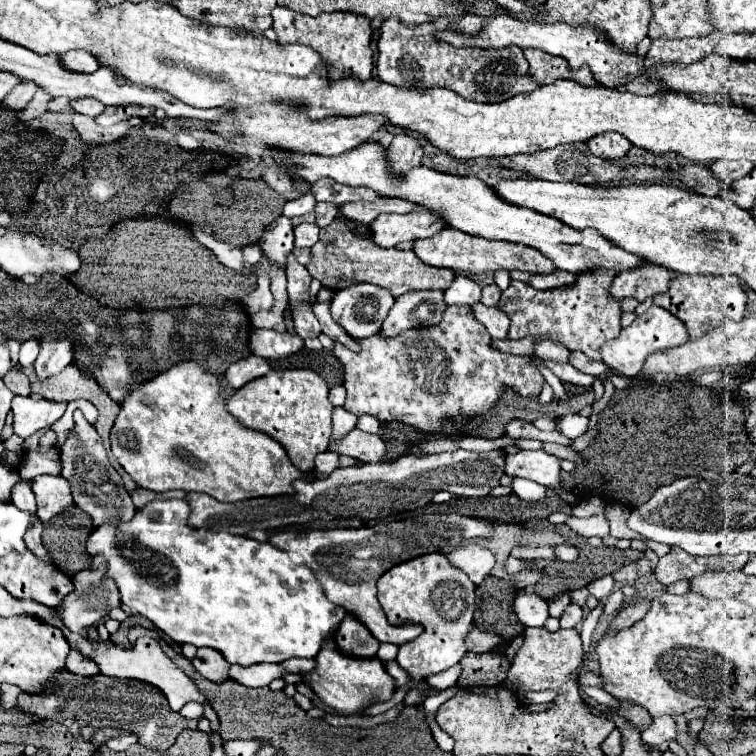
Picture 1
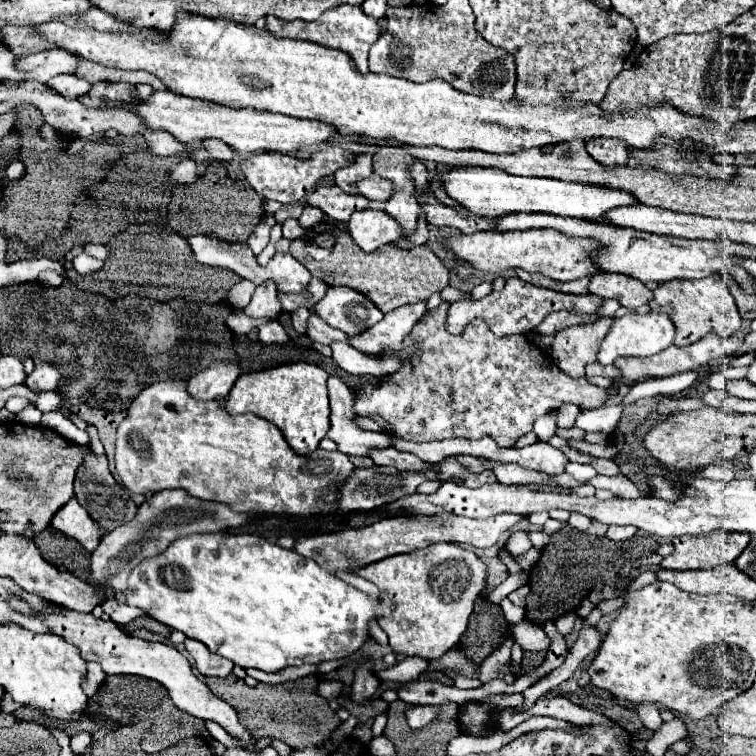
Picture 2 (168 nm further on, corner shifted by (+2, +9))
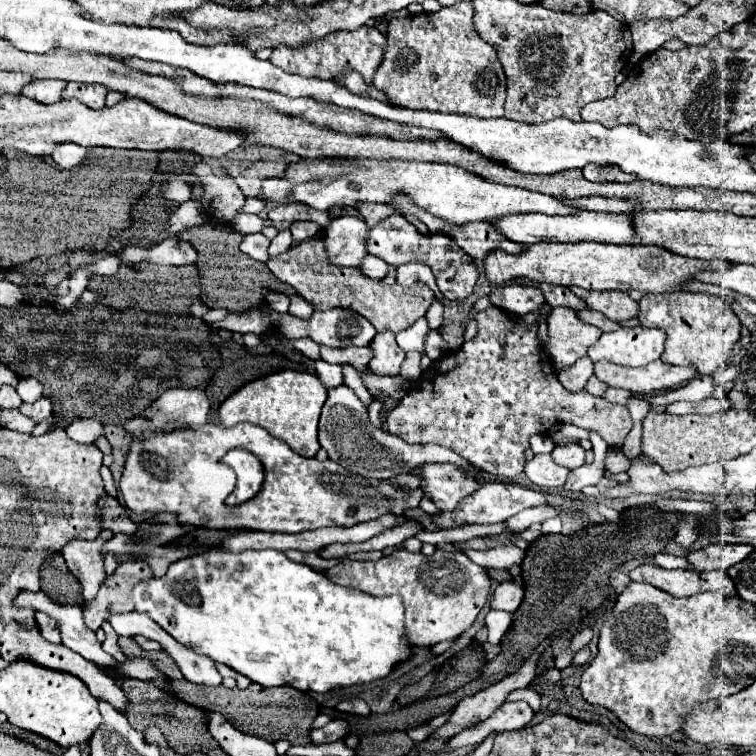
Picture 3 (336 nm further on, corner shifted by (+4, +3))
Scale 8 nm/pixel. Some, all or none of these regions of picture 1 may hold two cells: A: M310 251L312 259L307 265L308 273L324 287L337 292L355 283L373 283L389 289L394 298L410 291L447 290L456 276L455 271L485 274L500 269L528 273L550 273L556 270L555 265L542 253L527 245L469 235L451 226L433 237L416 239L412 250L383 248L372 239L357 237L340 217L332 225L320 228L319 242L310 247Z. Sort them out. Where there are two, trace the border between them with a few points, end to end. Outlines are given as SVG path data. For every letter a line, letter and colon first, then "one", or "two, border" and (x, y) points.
A: two, border (412, 249), (414, 254), (424, 264), (450, 268), (454, 272)

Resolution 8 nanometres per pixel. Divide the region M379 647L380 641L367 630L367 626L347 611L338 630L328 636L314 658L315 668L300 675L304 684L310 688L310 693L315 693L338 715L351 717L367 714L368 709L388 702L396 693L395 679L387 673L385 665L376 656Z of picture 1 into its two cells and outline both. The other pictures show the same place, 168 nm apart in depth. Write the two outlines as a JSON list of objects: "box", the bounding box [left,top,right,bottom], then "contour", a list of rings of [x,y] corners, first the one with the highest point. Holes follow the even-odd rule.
[{"box":[336,612,380,657],"contour":[[[345,612],[336,632],[336,644],[342,652],[355,657],[376,657],[380,647],[380,641],[374,637],[367,626],[353,616],[351,612]]]},{"box":[300,632,396,717],"contour":[[[332,632],[324,641],[319,653],[314,658],[315,668],[308,673],[300,673],[304,684],[315,693],[319,699],[337,711],[338,715],[351,717],[352,715],[367,714],[368,709],[377,704],[388,702],[396,693],[395,679],[387,673],[381,659],[376,657],[362,658],[342,652],[336,644],[336,632]]]}]

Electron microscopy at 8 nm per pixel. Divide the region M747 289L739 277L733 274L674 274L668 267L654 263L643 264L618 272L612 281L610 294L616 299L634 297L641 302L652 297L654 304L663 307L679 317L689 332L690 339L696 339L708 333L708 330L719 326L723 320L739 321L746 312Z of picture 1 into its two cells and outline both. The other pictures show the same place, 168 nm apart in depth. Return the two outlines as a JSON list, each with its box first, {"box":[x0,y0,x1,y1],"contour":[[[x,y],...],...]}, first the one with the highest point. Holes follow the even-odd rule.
[{"box":[610,263,674,302],"contour":[[[654,263],[643,264],[618,272],[612,281],[610,294],[616,299],[634,297],[641,302],[648,297],[664,293],[667,290],[674,272]]]},{"box":[654,274,747,339],"contour":[[[674,274],[664,293],[654,295],[654,304],[663,307],[679,317],[689,332],[690,339],[696,339],[708,333],[708,330],[719,326],[723,320],[739,321],[746,312],[747,289],[739,277],[733,274]]]}]

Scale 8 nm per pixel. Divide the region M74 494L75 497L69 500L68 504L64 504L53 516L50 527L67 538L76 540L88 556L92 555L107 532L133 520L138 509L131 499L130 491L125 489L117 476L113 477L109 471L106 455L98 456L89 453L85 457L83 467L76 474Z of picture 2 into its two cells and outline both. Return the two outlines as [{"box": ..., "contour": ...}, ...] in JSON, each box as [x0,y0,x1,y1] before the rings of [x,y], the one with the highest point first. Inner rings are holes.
[{"box":[74,453,137,532],"contour":[[[89,453],[85,457],[85,463],[76,474],[76,483],[74,483],[74,494],[79,505],[85,508],[85,511],[97,524],[100,524],[104,531],[111,532],[119,526],[133,520],[137,512],[137,505],[131,499],[130,491],[121,485],[117,476],[113,477],[108,468],[106,455],[98,456]]]},{"box":[50,498,107,556],"contour":[[[76,498],[69,500],[68,504],[64,504],[56,512],[50,527],[67,538],[76,540],[88,556],[92,555],[107,533],[100,524],[97,524],[96,520],[87,514],[85,508],[79,505]]]}]

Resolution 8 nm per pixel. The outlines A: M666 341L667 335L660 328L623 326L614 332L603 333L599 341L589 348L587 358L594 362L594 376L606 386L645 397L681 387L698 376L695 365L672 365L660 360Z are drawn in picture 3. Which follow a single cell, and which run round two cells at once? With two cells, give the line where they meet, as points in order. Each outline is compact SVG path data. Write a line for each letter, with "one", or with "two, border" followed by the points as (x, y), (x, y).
A: two, border (659, 360), (655, 359), (635, 367), (621, 365), (608, 360), (600, 360), (594, 363)

